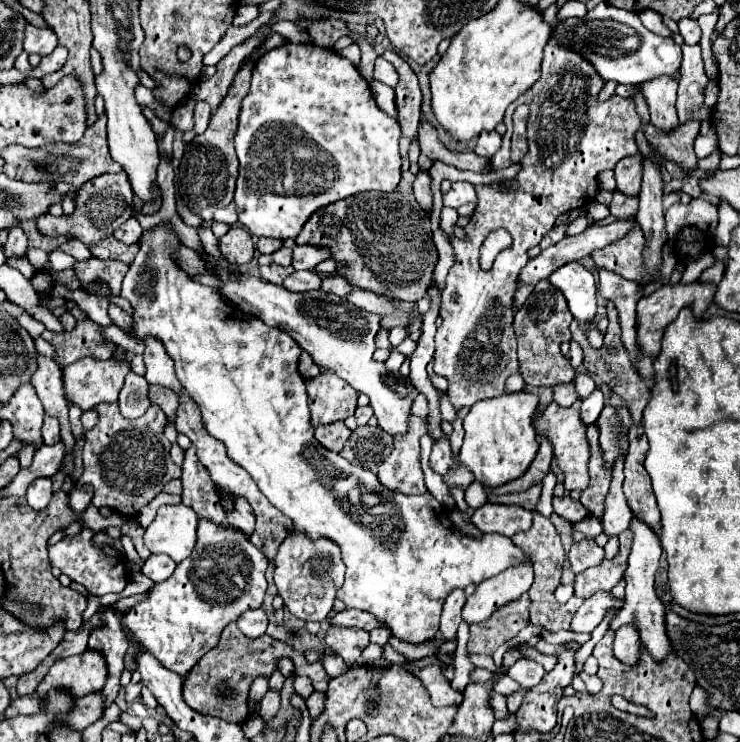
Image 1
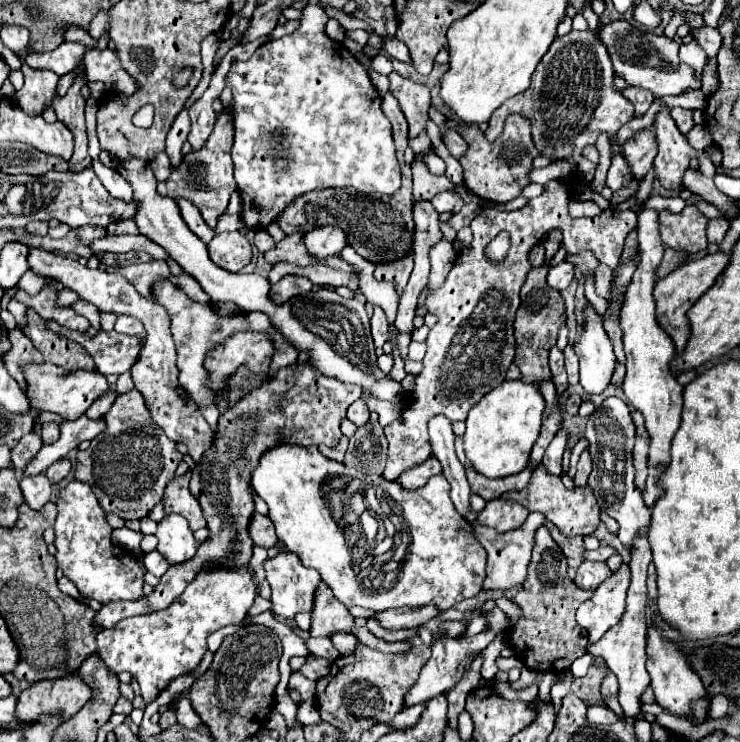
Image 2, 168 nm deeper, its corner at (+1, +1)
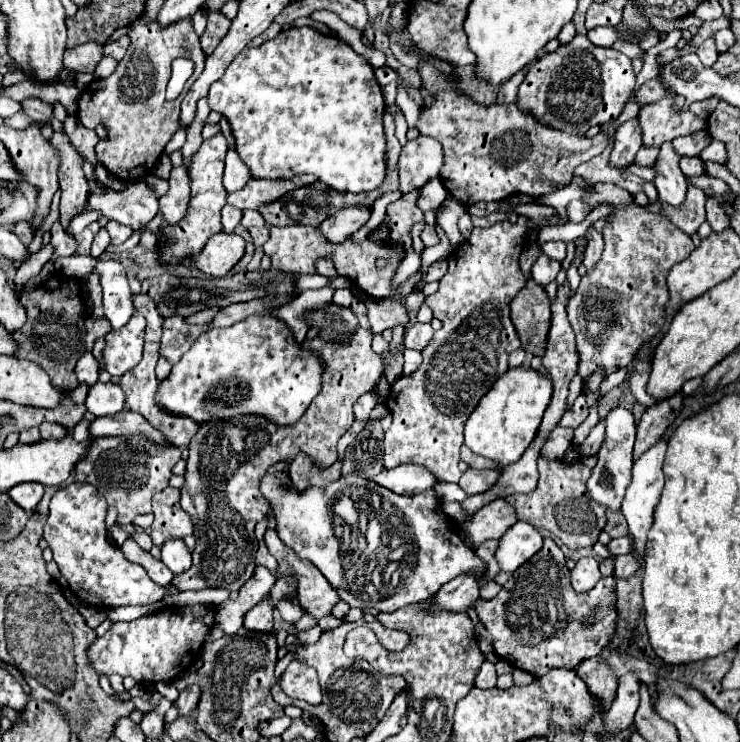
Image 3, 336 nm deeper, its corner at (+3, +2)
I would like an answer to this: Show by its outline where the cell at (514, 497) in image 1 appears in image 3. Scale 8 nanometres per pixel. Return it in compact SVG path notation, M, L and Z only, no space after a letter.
M597 455L589 457L577 457L573 463L565 463L561 459L537 459L539 469L539 483L533 493L527 495L509 495L505 501L515 507L517 519L531 523L537 529L547 529L555 537L563 541L569 549L581 549L581 547L593 547L597 543L599 533L603 531L607 523L605 507L591 499L587 491L587 479L591 475L591 469L597 463Z

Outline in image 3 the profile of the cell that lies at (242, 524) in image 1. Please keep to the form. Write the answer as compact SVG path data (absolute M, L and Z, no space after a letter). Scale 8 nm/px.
M267 529L265 543L271 555L277 559L275 577L295 577L299 603L309 615L321 619L331 613L333 605L339 601L337 591L329 587L323 573L307 559L299 559L291 547L287 547L273 529Z

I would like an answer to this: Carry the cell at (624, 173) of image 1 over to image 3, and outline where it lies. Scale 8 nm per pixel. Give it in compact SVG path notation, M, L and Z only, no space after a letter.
M667 89L667 97L647 103L639 111L639 123L643 129L643 145L661 147L665 141L673 141L679 135L691 135L703 131L707 123L689 109L677 109L673 91Z

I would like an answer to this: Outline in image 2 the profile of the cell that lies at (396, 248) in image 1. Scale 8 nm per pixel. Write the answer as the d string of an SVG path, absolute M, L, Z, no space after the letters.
M387 92L383 96L383 112L391 120L393 126L393 140L397 146L397 156L403 174L403 186L393 196L379 196L379 194L363 194L355 188L329 188L319 192L309 192L307 196L299 196L291 208L279 218L279 226L285 234L295 234L303 230L315 230L321 226L341 226L347 232L349 244L369 262L381 264L387 260L399 260L411 252L415 222L413 222L413 180L411 180L411 166L405 164L403 152L407 148L409 138L409 124L399 106L399 100Z

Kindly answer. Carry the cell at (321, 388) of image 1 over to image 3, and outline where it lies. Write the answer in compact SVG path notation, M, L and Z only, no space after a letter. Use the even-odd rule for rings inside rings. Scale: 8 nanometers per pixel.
M359 327L347 341L325 341L321 337L303 341L305 349L315 349L325 359L327 369L321 393L295 425L277 427L267 419L241 415L199 427L189 443L185 485L181 489L181 507L193 521L197 547L191 569L173 577L173 585L179 591L205 587L237 591L251 577L257 553L255 525L271 507L261 495L261 479L271 465L279 461L291 463L297 453L307 453L319 469L337 461L337 441L355 421L353 403L359 395L375 389L383 375L381 355L371 349L371 337L369 329ZM239 515L245 529L239 529Z

